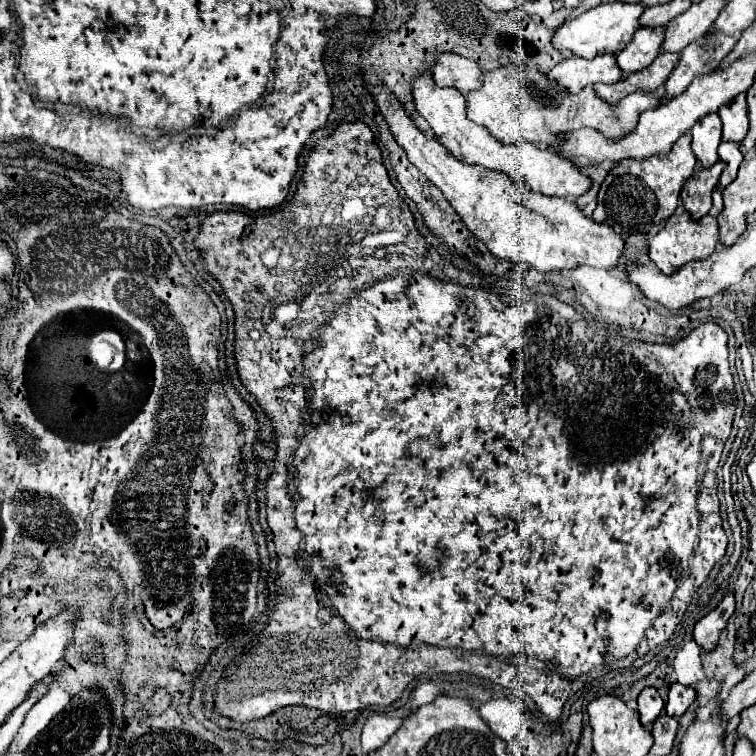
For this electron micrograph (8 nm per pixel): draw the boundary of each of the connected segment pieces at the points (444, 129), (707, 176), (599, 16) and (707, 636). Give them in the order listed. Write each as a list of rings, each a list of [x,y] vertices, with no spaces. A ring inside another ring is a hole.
[[[431,72],[411,78],[411,92],[413,92],[417,114],[429,122],[429,126],[435,132],[435,136],[439,138],[439,142],[443,142],[445,148],[449,148],[461,160],[467,160],[469,164],[483,164],[489,170],[503,172],[503,174],[511,176],[511,180],[523,182],[529,190],[541,192],[545,196],[567,196],[567,194],[579,196],[579,194],[587,192],[587,188],[591,186],[591,180],[587,176],[583,176],[579,172],[579,168],[575,164],[571,164],[567,158],[561,158],[549,150],[541,150],[535,146],[525,146],[519,152],[517,146],[507,146],[507,144],[495,140],[487,132],[487,128],[471,122],[465,116],[463,94],[453,86],[441,88],[433,80]]]
[[[719,160],[711,168],[697,168],[695,174],[691,176],[691,180],[687,180],[687,184],[683,186],[681,200],[683,200],[683,206],[691,214],[693,220],[701,220],[713,208],[711,194],[719,182],[723,168],[725,168],[723,160]]]
[[[619,2],[599,4],[597,8],[573,18],[573,20],[567,20],[561,28],[555,30],[551,42],[565,56],[593,58],[599,54],[615,54],[631,42],[635,30],[639,28],[639,16],[643,10],[645,8],[641,4],[619,4]]]
[[[729,592],[715,610],[711,610],[705,618],[701,618],[695,624],[695,630],[693,630],[695,642],[705,652],[711,652],[717,646],[719,632],[727,626],[727,620],[731,618],[733,612],[735,612],[735,600],[733,600],[733,592]]]

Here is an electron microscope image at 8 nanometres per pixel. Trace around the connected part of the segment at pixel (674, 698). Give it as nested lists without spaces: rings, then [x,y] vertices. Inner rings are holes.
[[[673,684],[669,688],[669,698],[667,698],[667,704],[665,704],[665,710],[669,716],[673,718],[679,718],[683,716],[689,706],[695,702],[697,694],[693,688],[687,688],[687,686],[681,686],[681,684]]]

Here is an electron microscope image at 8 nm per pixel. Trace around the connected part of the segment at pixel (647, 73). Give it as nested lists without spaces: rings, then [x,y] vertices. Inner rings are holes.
[[[663,52],[647,68],[643,68],[639,72],[633,72],[633,74],[627,74],[623,80],[619,80],[613,86],[595,84],[595,92],[601,100],[605,100],[607,104],[613,104],[613,106],[619,104],[619,100],[623,100],[627,94],[633,94],[637,90],[653,92],[669,78],[677,60],[679,60],[679,54]]]

